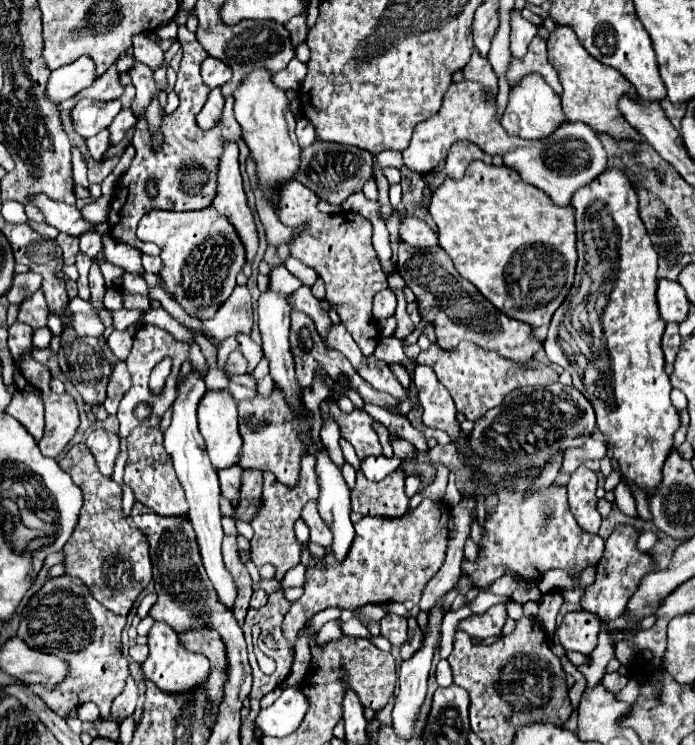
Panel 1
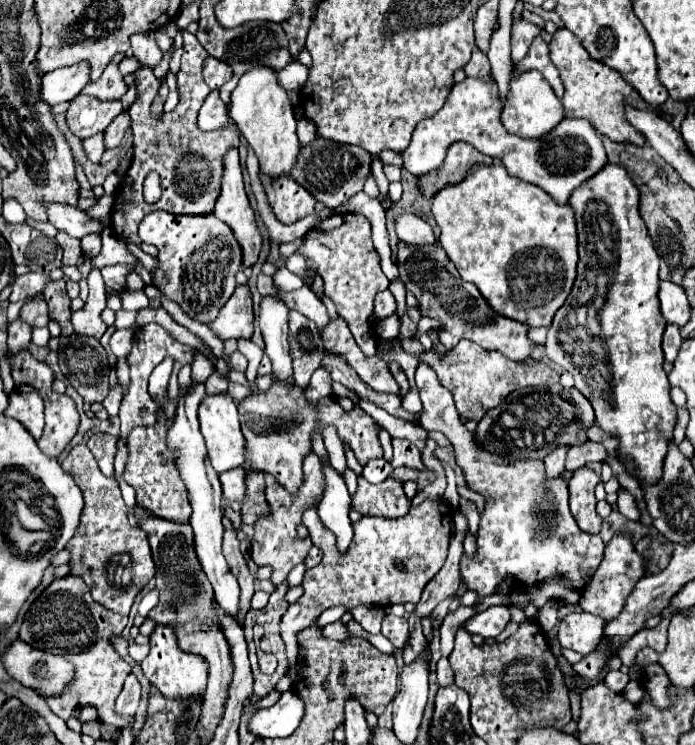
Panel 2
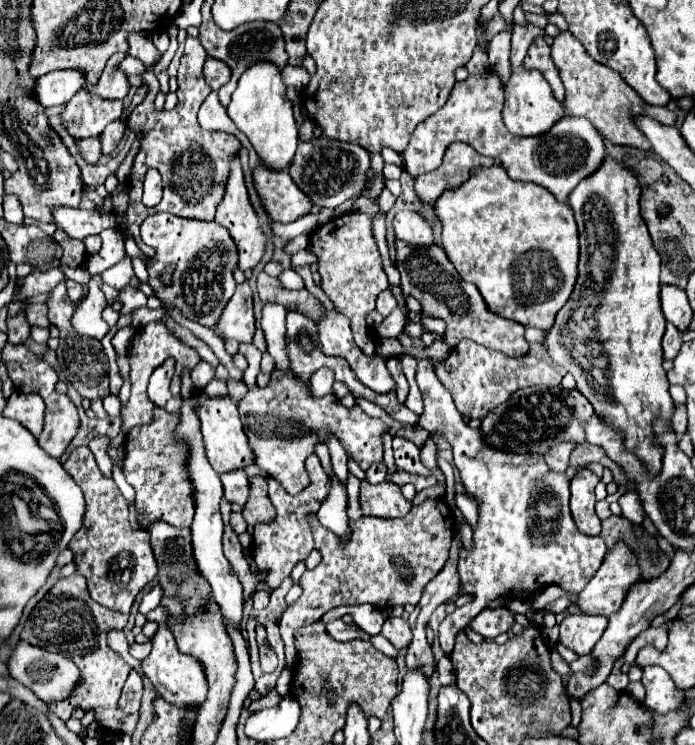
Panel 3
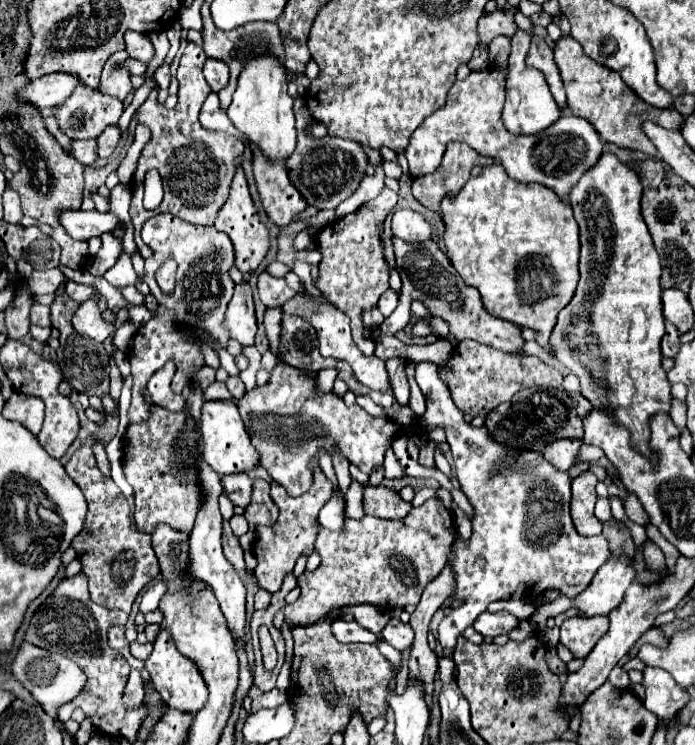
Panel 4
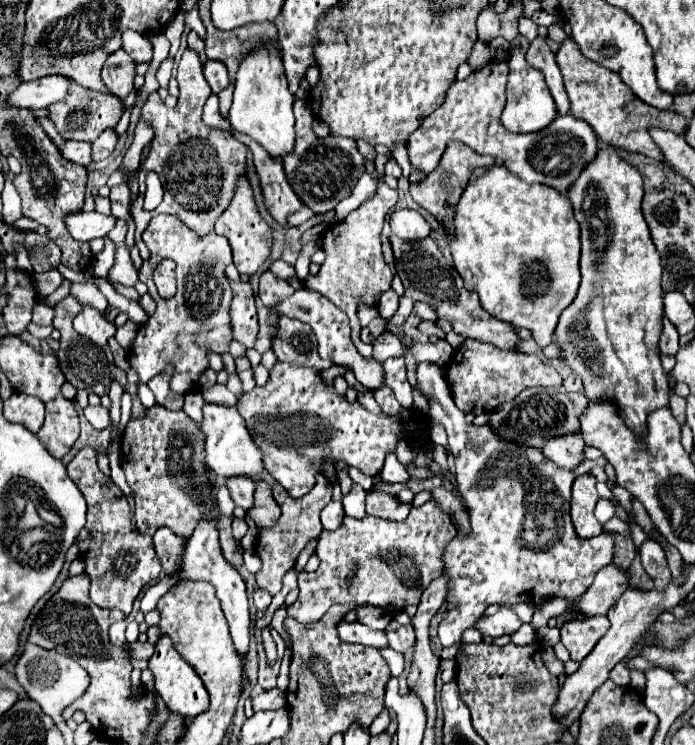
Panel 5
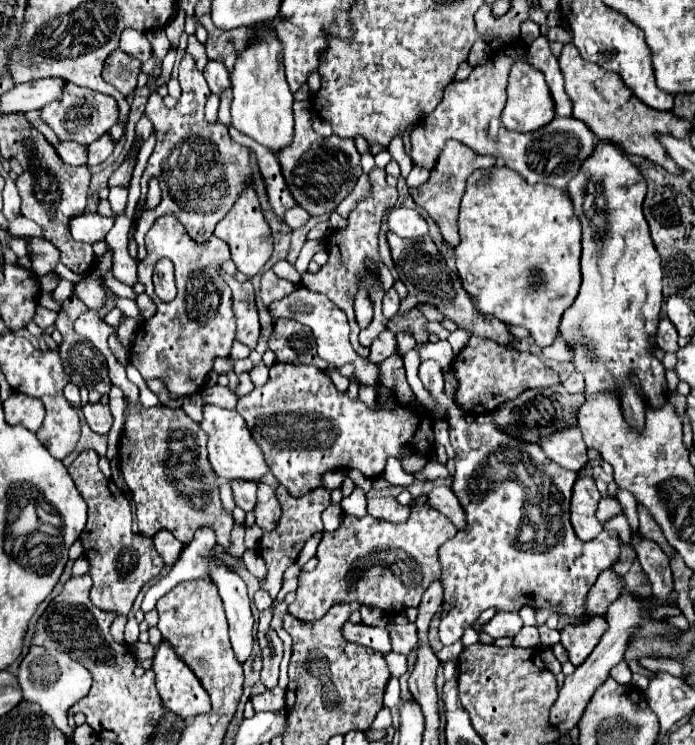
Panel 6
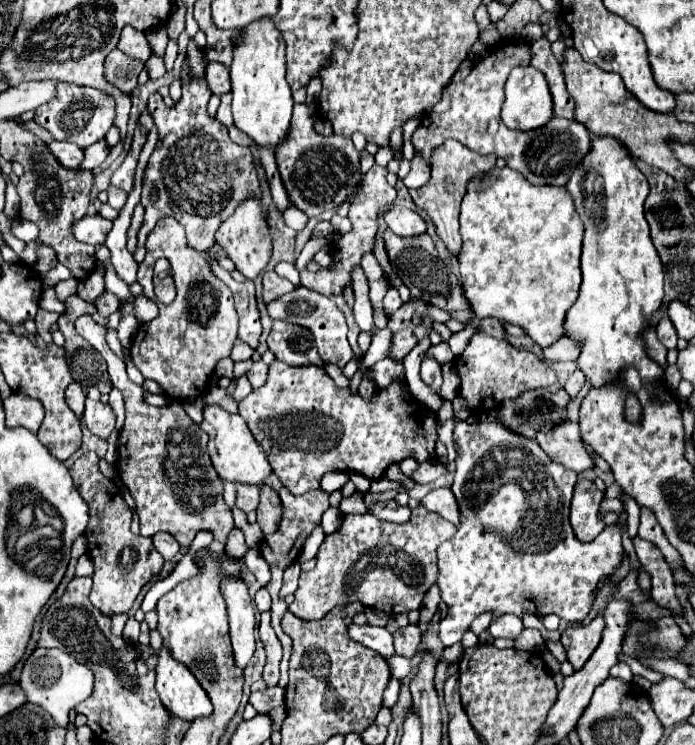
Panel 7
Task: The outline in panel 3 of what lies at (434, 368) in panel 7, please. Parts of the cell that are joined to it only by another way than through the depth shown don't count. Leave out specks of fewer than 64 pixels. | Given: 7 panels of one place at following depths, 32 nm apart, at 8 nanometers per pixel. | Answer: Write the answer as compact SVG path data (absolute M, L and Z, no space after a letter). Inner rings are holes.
M420 360L416 368L416 382L424 396L424 414L420 416L418 424L424 430L440 430L444 438L450 442L454 452L454 466L458 468L460 480L464 484L466 494L478 504L478 524L474 528L472 536L472 550L460 548L458 554L458 576L460 576L460 588L458 594L472 596L472 602L456 608L452 614L448 614L438 630L440 646L444 654L450 654L454 648L456 634L468 628L468 624L488 606L488 602L496 598L508 598L518 596L522 600L532 600L544 590L546 586L562 586L570 594L578 594L584 590L584 586L590 582L590 578L596 574L600 564L606 558L606 542L602 536L586 536L580 534L568 508L570 500L570 478L566 474L552 472L542 456L520 456L512 452L504 452L484 440L484 434L480 428L470 428L462 414L456 410L454 400L450 392L444 388L444 384L438 380L430 360Z

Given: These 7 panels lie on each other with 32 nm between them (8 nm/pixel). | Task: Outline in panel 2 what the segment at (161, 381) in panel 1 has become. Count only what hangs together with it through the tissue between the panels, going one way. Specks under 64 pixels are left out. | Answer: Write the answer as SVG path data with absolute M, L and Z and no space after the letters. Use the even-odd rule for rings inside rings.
M164 358L164 362L160 362L154 368L154 372L150 376L150 384L148 384L148 394L164 408L168 418L172 418L176 414L176 406L178 406L178 400L168 398L168 380L172 374L172 366L174 366L174 360Z

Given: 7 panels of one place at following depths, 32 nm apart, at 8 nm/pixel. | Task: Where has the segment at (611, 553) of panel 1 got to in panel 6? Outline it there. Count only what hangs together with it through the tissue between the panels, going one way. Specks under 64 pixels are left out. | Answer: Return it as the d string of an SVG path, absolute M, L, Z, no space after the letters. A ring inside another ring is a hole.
M614 570L602 572L600 580L594 584L592 592L588 594L588 614L604 614L608 604L612 604L612 600L616 600L622 592L622 584L624 578L618 576Z

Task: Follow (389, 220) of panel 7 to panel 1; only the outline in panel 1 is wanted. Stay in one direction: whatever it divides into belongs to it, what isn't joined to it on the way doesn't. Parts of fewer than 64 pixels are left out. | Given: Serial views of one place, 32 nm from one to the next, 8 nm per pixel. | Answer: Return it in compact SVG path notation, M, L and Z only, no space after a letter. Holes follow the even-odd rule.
M416 216L402 218L398 234L400 234L400 240L410 244L410 246L426 248L426 246L436 246L438 244L438 236L434 234L434 230L424 220L420 220Z

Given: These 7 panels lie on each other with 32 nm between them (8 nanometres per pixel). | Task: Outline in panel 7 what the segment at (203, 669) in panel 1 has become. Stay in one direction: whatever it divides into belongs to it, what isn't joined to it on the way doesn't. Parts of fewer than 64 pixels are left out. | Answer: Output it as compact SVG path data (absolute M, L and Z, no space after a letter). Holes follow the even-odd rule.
M166 648L158 652L156 692L164 708L168 708L170 714L186 722L192 722L202 716L210 716L214 710L208 694L192 676L192 672L188 672L184 664L168 656Z

